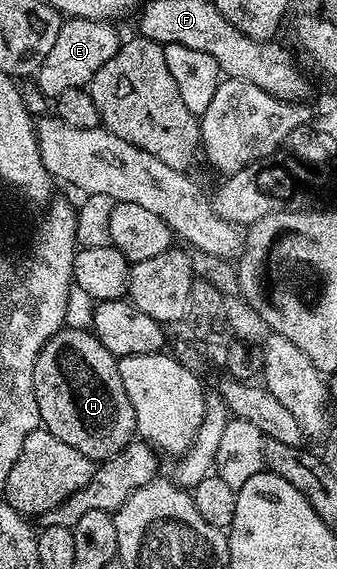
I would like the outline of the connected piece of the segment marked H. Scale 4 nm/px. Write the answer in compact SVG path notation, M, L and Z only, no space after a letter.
M63 328L46 341L36 360L34 387L41 425L76 452L101 460L135 441L132 400L124 392L118 359L90 330Z

